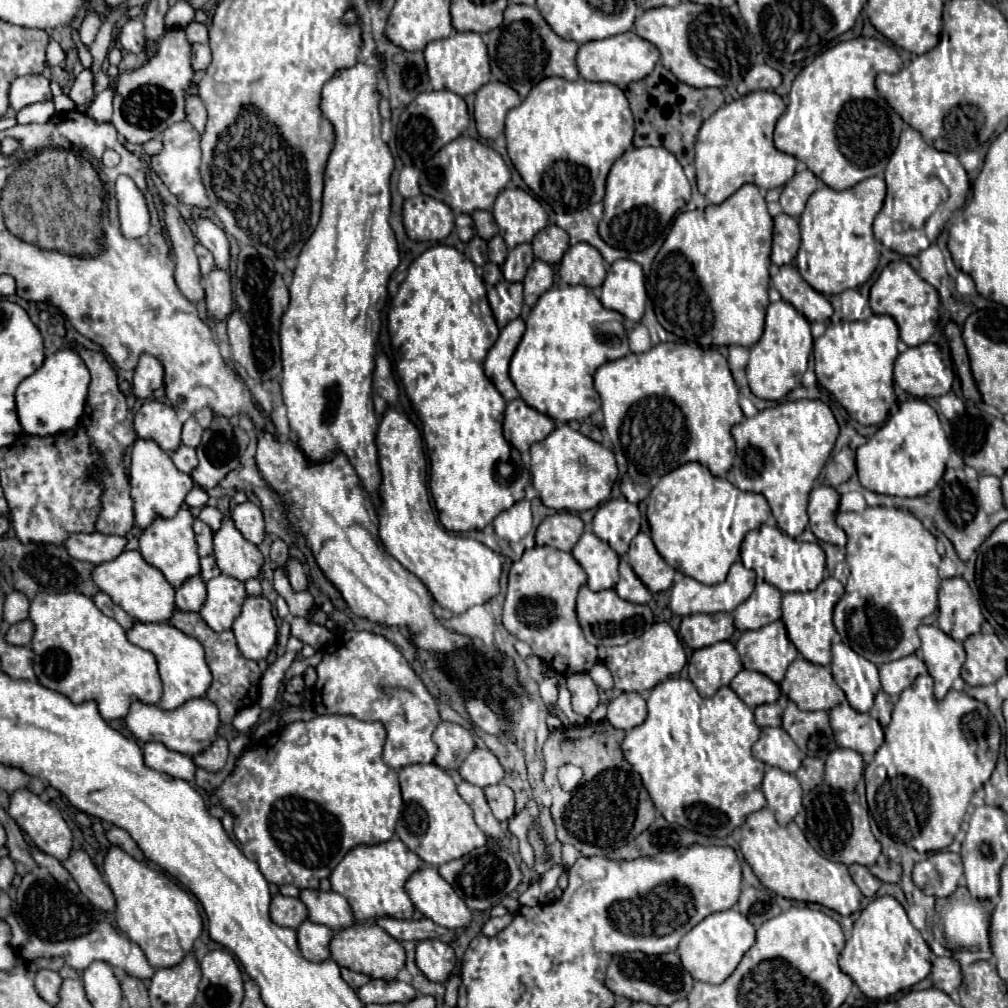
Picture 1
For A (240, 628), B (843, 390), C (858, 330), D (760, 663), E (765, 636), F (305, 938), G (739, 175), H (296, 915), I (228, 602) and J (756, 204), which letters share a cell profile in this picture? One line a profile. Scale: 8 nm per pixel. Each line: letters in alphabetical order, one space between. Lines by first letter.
A
B C
D E
F
G
H
I
J

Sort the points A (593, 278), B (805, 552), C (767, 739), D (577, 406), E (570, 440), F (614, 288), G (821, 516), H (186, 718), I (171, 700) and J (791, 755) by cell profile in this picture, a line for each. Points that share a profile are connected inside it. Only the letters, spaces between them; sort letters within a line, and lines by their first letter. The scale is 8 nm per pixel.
A
B
C J
D
E
F
G
H
I

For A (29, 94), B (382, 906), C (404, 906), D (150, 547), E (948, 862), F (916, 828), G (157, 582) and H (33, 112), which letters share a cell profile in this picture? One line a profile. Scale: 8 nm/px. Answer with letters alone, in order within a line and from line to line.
A
B C
D
E
F
G
H

